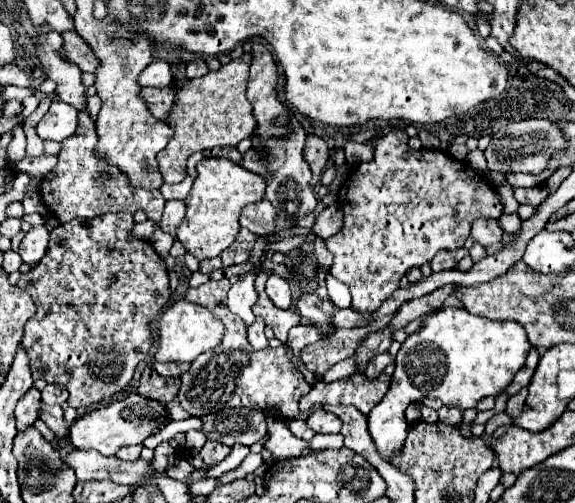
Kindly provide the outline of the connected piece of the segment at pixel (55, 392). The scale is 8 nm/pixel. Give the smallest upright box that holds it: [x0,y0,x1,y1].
[41,383,69,405]

